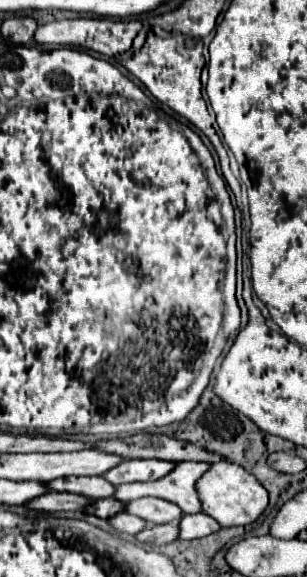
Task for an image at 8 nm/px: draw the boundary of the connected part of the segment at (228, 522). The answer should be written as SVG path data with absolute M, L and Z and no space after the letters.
M228 461L210 465L210 471L198 481L196 487L202 499L202 513L214 517L218 523L222 523L222 527L254 523L270 503L268 491L262 487L262 483L258 483L258 479L244 467Z

